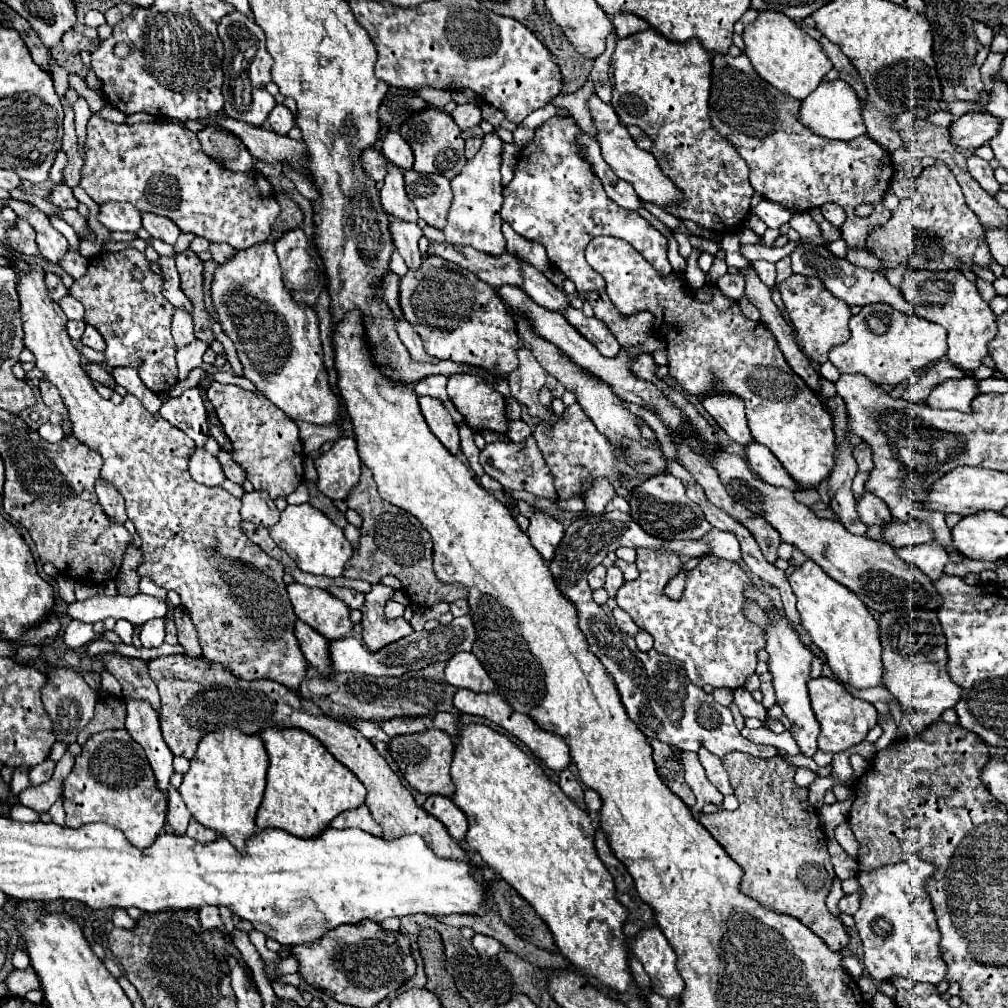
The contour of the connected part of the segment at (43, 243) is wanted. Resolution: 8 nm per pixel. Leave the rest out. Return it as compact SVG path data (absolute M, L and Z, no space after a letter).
M10 199L8 205L12 207L12 211L28 221L34 231L36 231L36 243L38 243L38 249L40 253L50 261L50 263L56 263L66 251L68 251L68 241L64 239L64 235L60 235L48 221L48 217L36 209L34 205L28 205L28 203L22 203L22 201L16 201L16 199Z

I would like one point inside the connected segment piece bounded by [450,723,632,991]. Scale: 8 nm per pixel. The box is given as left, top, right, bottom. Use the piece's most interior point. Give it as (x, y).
(522, 825)

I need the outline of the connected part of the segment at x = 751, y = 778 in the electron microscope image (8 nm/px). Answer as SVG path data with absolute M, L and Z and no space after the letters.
M738 751L724 757L722 763L740 807L736 811L700 815L698 821L744 869L740 889L760 905L802 921L832 951L846 949L846 927L826 907L826 897L834 881L826 835L818 811L808 803L808 789L794 783L796 765L788 765L782 757L756 759Z

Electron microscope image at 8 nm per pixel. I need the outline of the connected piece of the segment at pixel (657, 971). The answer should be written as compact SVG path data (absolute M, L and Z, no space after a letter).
M652 925L640 931L632 943L632 953L644 965L652 987L658 995L666 999L678 999L684 981L676 971L676 953L672 951L670 943L662 935L662 931Z

